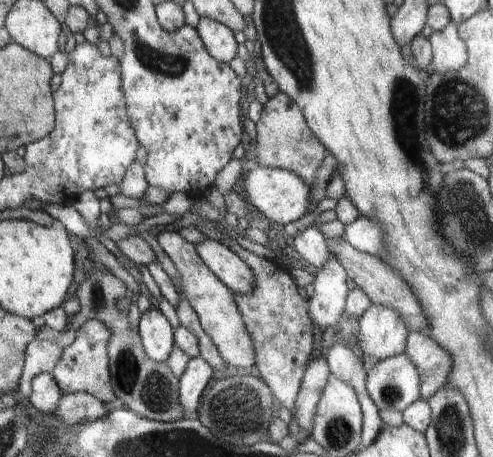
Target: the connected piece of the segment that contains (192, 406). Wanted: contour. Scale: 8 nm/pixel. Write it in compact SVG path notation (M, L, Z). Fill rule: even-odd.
M201 356L189 362L188 370L181 378L181 401L185 411L191 415L200 410L200 396L210 382L214 370Z

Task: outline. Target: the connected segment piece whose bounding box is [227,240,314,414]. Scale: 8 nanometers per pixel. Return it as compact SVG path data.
M229 240L227 246L247 263L256 278L256 286L251 293L238 294L232 291L253 338L256 368L275 396L277 407L287 408L293 414L310 354L314 350L314 327L309 315L309 302L300 297L298 287L285 267L244 249L236 241Z

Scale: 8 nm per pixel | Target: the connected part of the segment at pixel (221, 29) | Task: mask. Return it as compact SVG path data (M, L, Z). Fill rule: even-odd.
M200 17L198 29L204 46L220 62L230 62L236 58L236 40L232 29L216 19Z

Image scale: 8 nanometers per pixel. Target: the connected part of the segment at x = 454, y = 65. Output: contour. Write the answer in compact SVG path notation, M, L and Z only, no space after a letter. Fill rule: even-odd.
M450 21L442 30L433 31L428 39L433 50L434 72L455 71L467 63L467 46L458 34L457 24Z

